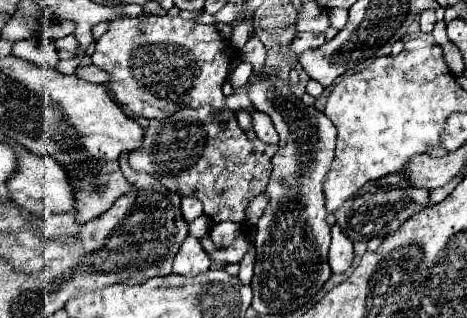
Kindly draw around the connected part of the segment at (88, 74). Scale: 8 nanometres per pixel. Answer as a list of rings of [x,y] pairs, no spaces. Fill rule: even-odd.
[[[78,66],[76,74],[78,74],[80,78],[84,78],[86,82],[92,82],[92,84],[106,84],[106,82],[108,82],[108,74],[102,72],[102,70],[96,68],[96,66],[86,66],[86,68],[80,68],[80,66]]]

